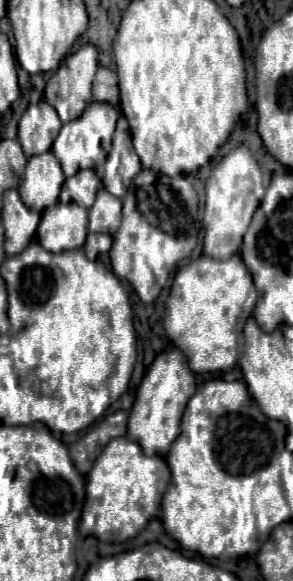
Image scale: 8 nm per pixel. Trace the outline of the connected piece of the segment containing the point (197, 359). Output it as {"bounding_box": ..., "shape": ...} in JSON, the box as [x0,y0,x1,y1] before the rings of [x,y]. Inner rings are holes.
{"bounding_box":[167,254,257,372],"shape":[[[239,254],[231,256],[229,260],[213,260],[201,256],[179,268],[173,278],[167,300],[167,336],[187,356],[193,372],[227,372],[237,364],[237,332],[243,330],[256,301],[257,292],[251,274]]]}

